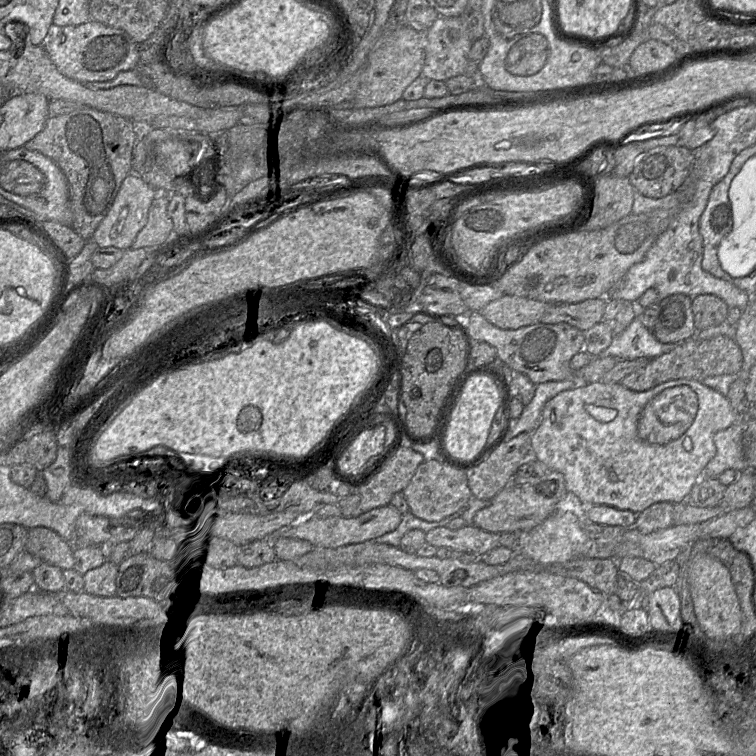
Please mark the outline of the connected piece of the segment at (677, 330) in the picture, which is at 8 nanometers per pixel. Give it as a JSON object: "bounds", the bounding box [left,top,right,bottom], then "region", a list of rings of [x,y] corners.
{"bounds":[651,294,696,343],"region":[[[672,294],[657,299],[651,307],[657,311],[652,334],[661,343],[681,343],[696,335],[691,297]]]}

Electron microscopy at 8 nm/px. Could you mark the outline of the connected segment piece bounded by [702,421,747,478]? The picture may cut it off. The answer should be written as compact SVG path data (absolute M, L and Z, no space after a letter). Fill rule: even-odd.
M738 421L714 435L716 453L704 468L702 477L716 478L728 469L747 470L742 446L743 431L743 421Z

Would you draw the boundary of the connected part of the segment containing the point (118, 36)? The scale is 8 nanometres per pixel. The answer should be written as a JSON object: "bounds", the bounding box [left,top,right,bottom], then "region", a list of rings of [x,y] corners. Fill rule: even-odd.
{"bounds":[42,20,139,83],"region":[[[94,20],[65,27],[52,23],[42,46],[63,75],[81,83],[112,80],[121,71],[133,70],[139,62],[138,44],[127,32]]]}

